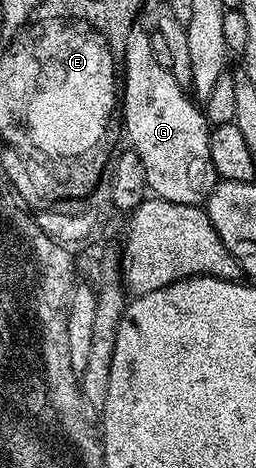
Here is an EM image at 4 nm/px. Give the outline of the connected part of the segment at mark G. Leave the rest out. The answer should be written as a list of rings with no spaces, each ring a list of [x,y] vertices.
[[[136,27],[129,33],[128,45],[121,56],[121,73],[122,76],[123,73],[127,76],[121,81],[121,125],[126,139],[128,137],[131,140],[130,148],[145,163],[148,190],[162,201],[202,206],[217,184],[213,159],[209,155],[209,122],[200,106],[189,96],[188,90],[171,74],[171,70],[157,63],[157,55],[153,55],[153,43],[148,30]]]

